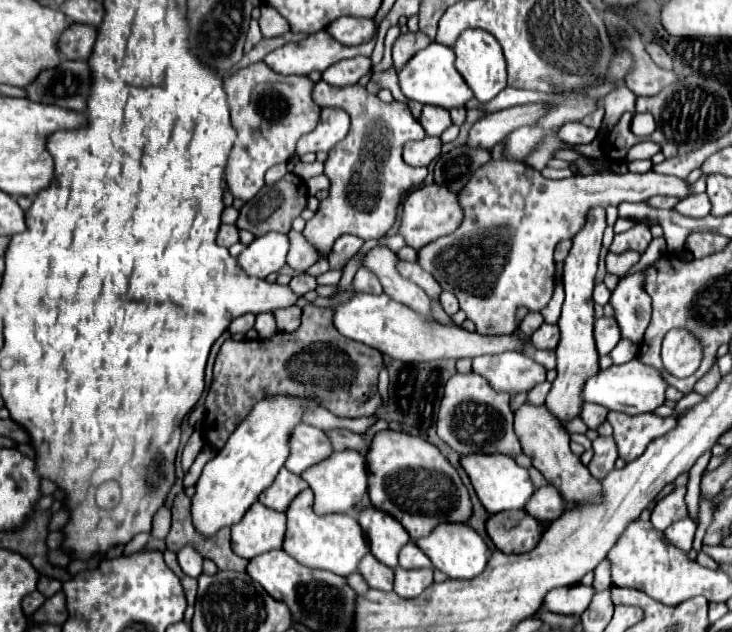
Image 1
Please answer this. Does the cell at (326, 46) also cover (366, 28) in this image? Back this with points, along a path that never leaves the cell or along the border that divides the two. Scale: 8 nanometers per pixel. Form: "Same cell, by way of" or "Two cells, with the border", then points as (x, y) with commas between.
Two cells, with the border (327, 30), (334, 39), (337, 39), (344, 45), (361, 45), (377, 36)

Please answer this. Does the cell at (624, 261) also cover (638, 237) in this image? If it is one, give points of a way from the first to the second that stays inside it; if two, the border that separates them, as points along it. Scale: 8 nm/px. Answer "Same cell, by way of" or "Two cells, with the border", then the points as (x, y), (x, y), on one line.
Two cells, with the border (610, 252), (620, 254), (624, 253), (624, 251), (634, 250), (642, 253)

